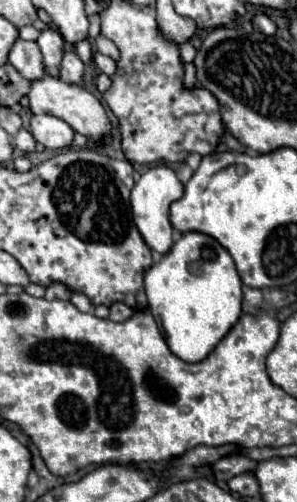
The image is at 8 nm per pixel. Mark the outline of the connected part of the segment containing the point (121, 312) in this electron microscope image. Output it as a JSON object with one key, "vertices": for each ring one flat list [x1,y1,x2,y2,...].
{"vertices":[[114,303,112,307,110,307,110,319,112,321,126,321,126,319,130,319,134,315,134,311,128,307,128,305,124,305,124,303]]}

